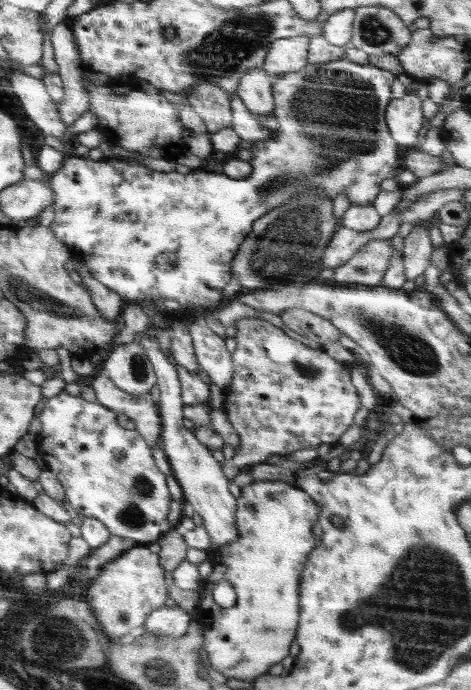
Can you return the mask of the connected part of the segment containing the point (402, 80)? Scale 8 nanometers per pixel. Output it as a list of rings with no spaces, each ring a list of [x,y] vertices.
[[[405,72],[398,76],[398,92],[385,110],[390,136],[400,146],[414,146],[424,124],[422,103],[414,86],[419,81]]]

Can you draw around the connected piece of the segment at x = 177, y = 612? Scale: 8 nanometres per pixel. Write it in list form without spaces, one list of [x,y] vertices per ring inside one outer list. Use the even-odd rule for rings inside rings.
[[[161,606],[158,610],[150,613],[146,619],[145,633],[180,638],[180,635],[188,630],[193,619],[195,616],[191,616],[183,608]]]

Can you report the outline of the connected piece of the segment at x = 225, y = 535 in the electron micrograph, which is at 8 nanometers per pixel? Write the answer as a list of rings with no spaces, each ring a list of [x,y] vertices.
[[[143,332],[136,336],[138,336],[138,344],[146,349],[146,355],[148,355],[156,379],[158,379],[158,388],[160,389],[158,412],[162,427],[160,448],[169,460],[172,475],[182,489],[184,501],[192,504],[196,514],[202,518],[203,527],[209,534],[211,548],[228,545],[239,537],[235,521],[237,498],[228,490],[229,482],[222,472],[222,462],[214,459],[211,448],[204,446],[194,436],[194,433],[184,427],[182,423],[185,418],[183,416],[185,405],[181,400],[181,383],[171,358],[162,354],[156,339],[146,336]]]

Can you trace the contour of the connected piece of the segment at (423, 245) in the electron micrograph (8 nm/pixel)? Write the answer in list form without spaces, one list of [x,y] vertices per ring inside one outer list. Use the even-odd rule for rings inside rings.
[[[414,226],[404,238],[403,265],[405,266],[406,280],[414,280],[430,266],[432,247],[429,228]]]

